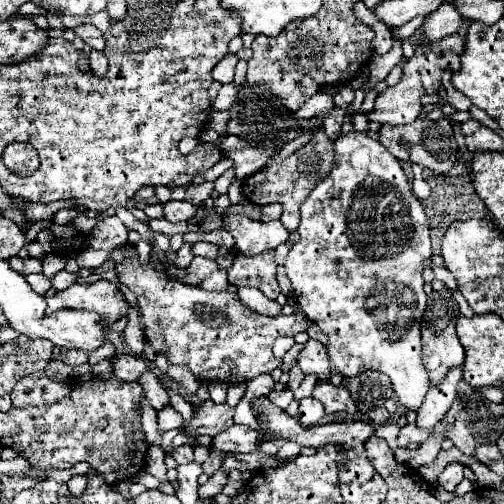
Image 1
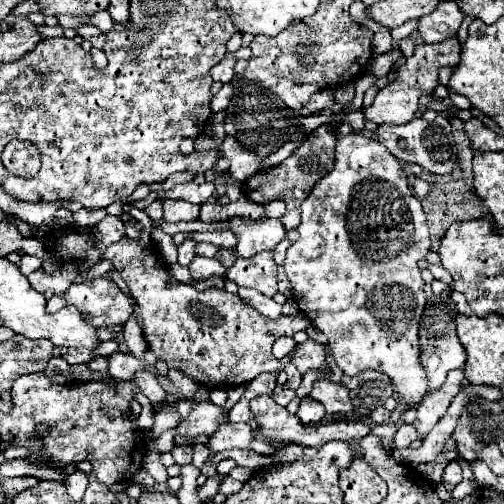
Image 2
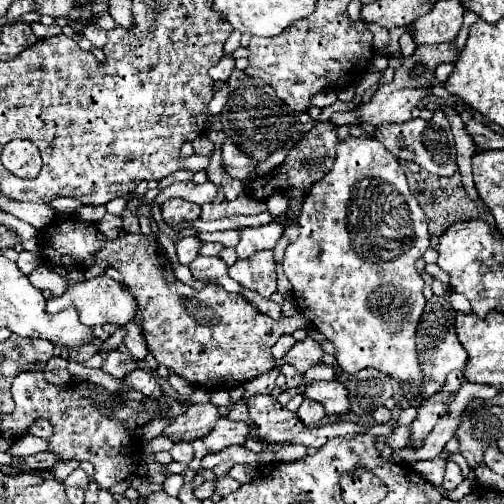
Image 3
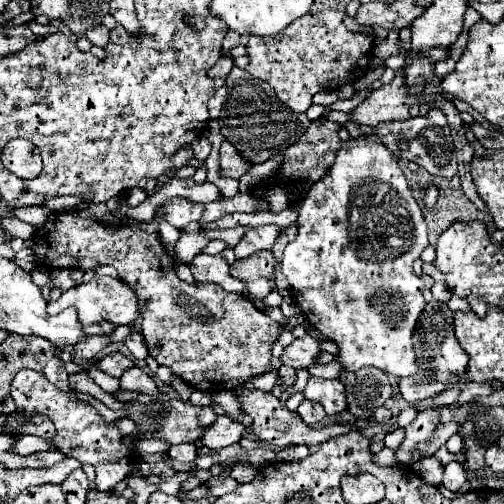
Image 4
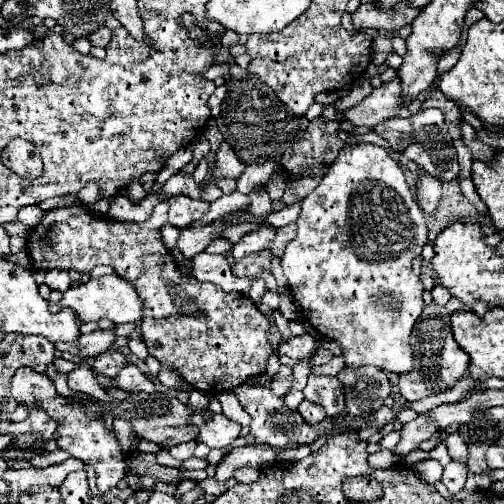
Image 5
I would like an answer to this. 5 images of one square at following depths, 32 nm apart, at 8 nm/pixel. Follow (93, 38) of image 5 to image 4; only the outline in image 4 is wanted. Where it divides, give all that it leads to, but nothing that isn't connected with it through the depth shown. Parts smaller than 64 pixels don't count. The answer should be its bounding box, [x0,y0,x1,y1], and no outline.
[86,26,108,48]

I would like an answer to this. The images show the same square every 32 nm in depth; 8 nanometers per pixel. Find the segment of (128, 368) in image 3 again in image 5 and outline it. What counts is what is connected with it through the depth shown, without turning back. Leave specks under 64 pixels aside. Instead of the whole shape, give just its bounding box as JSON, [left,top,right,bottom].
[92,352,128,378]

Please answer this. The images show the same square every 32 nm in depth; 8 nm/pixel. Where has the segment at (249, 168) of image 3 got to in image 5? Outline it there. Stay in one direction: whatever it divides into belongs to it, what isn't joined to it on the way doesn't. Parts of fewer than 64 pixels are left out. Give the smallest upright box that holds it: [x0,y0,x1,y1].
[214,142,246,178]

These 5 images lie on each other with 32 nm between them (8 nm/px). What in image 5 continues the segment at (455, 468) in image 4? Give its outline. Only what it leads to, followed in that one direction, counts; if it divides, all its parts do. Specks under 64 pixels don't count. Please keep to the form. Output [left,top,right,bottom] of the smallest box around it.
[442,462,468,492]

